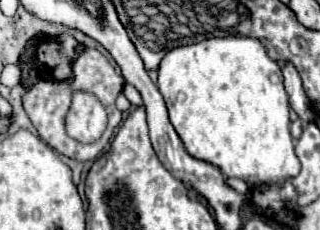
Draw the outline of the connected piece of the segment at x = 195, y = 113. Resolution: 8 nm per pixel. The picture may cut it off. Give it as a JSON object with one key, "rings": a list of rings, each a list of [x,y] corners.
{"rings":[[[227,36],[175,48],[161,60],[157,88],[165,98],[175,132],[193,158],[217,166],[223,176],[247,182],[267,180],[267,184],[273,186],[283,186],[299,174],[301,164],[295,156],[289,132],[289,98],[283,88],[283,74],[279,64],[267,56],[265,46],[259,40]]]}

